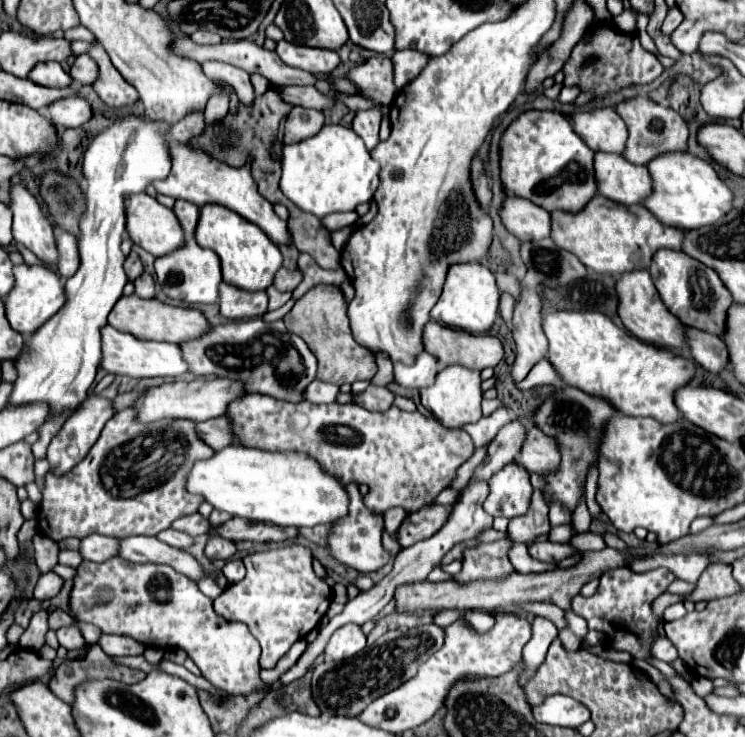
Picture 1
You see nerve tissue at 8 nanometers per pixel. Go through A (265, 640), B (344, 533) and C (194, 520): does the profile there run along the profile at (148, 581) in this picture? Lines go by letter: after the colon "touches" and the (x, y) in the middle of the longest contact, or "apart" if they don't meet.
A: touches (247, 628)
B: apart
C: apart

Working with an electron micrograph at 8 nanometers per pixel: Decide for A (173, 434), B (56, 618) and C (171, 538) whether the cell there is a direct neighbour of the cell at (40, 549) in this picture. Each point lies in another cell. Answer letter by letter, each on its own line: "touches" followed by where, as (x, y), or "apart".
A: touches (49, 537)
B: apart
C: apart

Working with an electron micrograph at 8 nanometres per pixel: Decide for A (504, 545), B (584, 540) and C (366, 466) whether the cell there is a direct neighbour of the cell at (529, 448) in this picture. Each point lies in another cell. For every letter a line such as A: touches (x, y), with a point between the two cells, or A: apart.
A: apart
B: apart
C: apart

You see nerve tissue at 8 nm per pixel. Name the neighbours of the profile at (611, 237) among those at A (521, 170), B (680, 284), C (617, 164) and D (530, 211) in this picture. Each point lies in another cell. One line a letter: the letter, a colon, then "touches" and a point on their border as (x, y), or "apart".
A: touches (578, 210)
B: touches (661, 249)
C: touches (618, 203)
D: touches (550, 224)

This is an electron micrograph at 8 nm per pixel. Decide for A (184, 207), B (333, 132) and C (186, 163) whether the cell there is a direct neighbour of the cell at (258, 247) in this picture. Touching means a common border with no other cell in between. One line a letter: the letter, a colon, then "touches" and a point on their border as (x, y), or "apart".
A: touches (198, 221)
B: apart
C: touches (243, 218)

